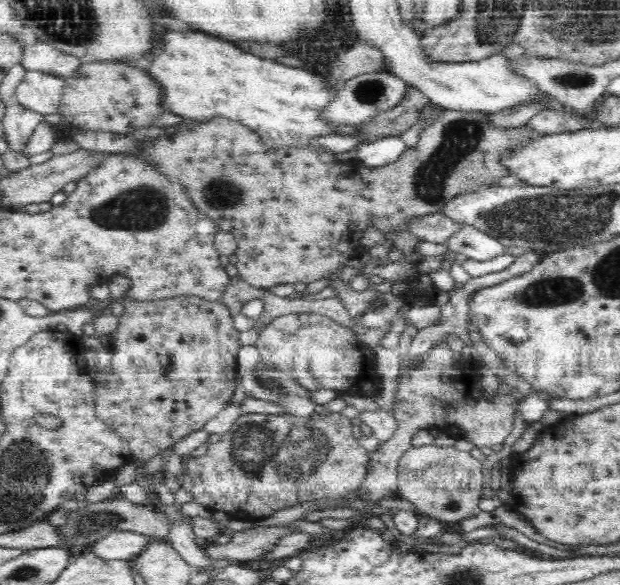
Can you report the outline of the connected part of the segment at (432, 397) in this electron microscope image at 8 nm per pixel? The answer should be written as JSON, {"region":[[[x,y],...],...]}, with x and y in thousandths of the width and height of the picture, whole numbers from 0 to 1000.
{"region":[[[711,576],[684,609],[684,619],[669,629],[669,636],[653,638],[642,655],[640,679],[644,687],[637,691],[637,709],[644,716],[644,735],[631,752],[615,757],[597,778],[595,810],[589,821],[589,850],[610,856],[615,850],[640,848],[640,795],[644,785],[665,764],[663,752],[676,733],[700,730],[708,738],[724,744],[729,749],[763,756],[771,764],[792,764],[795,759],[815,756],[831,732],[834,718],[834,696],[837,680],[819,667],[800,668],[795,677],[782,674],[782,663],[769,650],[773,643],[769,627],[779,626],[758,598],[737,602],[724,591],[718,576]]]}

